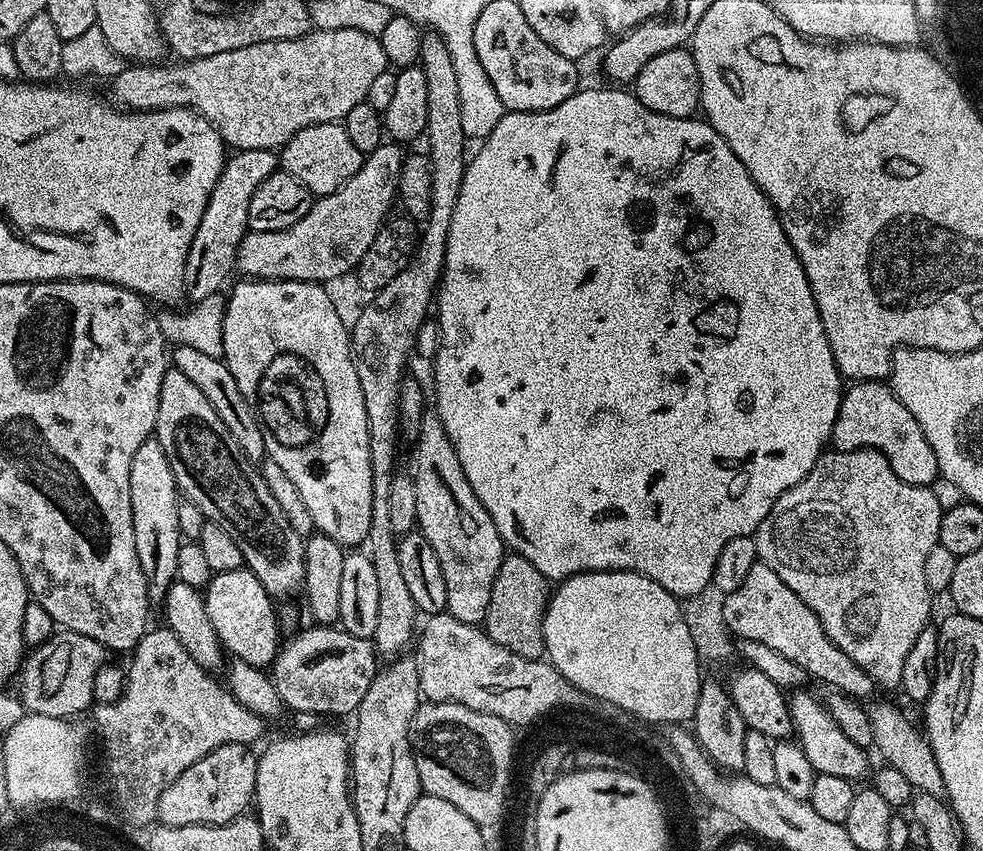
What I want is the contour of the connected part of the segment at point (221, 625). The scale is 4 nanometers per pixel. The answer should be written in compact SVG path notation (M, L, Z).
M245 566L215 573L204 592L204 601L206 614L210 614L210 623L214 625L214 634L218 634L225 653L255 668L267 669L276 659L282 644L282 633L277 609L272 609L273 597L269 596L251 570Z

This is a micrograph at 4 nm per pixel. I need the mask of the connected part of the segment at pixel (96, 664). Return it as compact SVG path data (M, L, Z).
M56 630L49 640L42 641L33 652L31 649L25 655L18 673L18 695L23 700L25 709L31 714L46 714L50 718L63 720L79 717L79 712L87 713L93 707L94 676L98 674L98 670L102 670L104 664L109 663L109 660L110 649L102 646L102 642L94 642L94 638L86 638L86 634Z

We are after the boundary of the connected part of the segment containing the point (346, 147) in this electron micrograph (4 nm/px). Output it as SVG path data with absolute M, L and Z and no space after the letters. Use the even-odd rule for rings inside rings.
M340 122L306 126L291 136L278 152L279 167L302 182L302 186L309 188L316 198L338 191L351 176L358 174L361 163L358 146L350 142L350 134L346 134Z

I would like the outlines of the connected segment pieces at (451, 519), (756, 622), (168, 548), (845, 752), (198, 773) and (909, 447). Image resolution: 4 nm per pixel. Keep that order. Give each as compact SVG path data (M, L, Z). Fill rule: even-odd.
M434 414L425 415L420 421L420 429L414 433L416 440L416 493L418 494L418 514L416 522L419 532L426 542L434 546L438 566L442 566L442 578L446 578L447 612L458 622L477 626L483 625L490 606L494 578L506 555L506 545L498 534L494 518L482 506L474 486L458 462L458 454Z
M759 562L750 566L750 574L746 574L742 586L727 593L723 600L725 625L733 637L770 646L771 650L800 666L813 681L829 684L829 689L857 698L865 698L877 691L876 681L854 662L854 658L842 654L842 650L834 646L818 614L814 614L814 610L810 610L810 606L806 606L806 602L802 602L802 598L798 598L798 594L794 594L794 590L770 570L770 566Z
M149 438L138 446L134 462L130 462L130 506L134 514L134 546L138 550L138 562L148 579L148 598L152 602L163 601L168 586L176 579L178 550L182 543L178 526L178 489L174 470L170 470L170 458L155 438Z
M796 690L791 693L788 712L792 716L795 739L802 746L806 758L810 758L810 766L814 766L817 774L838 774L838 778L853 782L860 782L864 775L869 775L869 753L854 746L854 742L850 742L850 738L846 738L846 734L838 730L838 722L830 718L827 707L821 701L819 704L808 690Z
M223 744L218 750L210 750L206 758L198 758L194 766L182 770L166 790L158 798L156 807L156 820L163 826L194 826L195 824L225 824L238 816L245 815L244 808L253 803L256 795L256 762L257 757L252 756L253 749L247 744Z
M866 380L853 383L851 387L849 392L847 389L843 393L838 418L834 422L831 447L838 452L874 448L884 454L894 474L898 474L902 482L923 488L931 486L940 476L938 458L934 458L934 449L930 442L926 442L926 434L922 434L922 426L914 422L914 414L910 414L910 410L898 402L887 383Z

